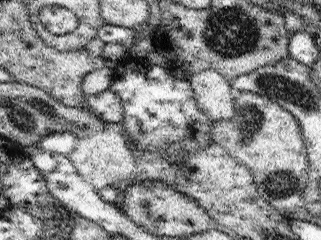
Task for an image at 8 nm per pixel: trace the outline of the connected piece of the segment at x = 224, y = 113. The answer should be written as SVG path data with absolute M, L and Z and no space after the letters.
M215 70L187 75L198 106L212 119L231 119L235 115L236 95L230 82Z

